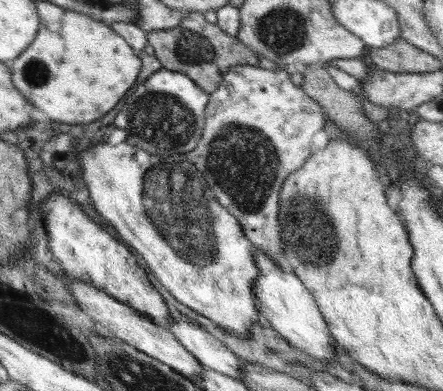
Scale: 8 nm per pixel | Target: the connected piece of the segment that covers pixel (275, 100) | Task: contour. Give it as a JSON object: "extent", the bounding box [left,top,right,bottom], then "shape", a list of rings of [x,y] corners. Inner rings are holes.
{"extent":[183,65,328,262],"shape":[[[235,65],[223,74],[222,83],[210,93],[204,110],[205,125],[201,139],[193,151],[183,156],[205,175],[205,181],[217,201],[239,220],[243,235],[275,262],[284,257],[278,225],[279,191],[283,181],[309,159],[311,137],[323,128],[328,118],[321,113],[321,109],[323,107],[311,99],[301,86],[293,84],[284,69],[273,71]]]}

